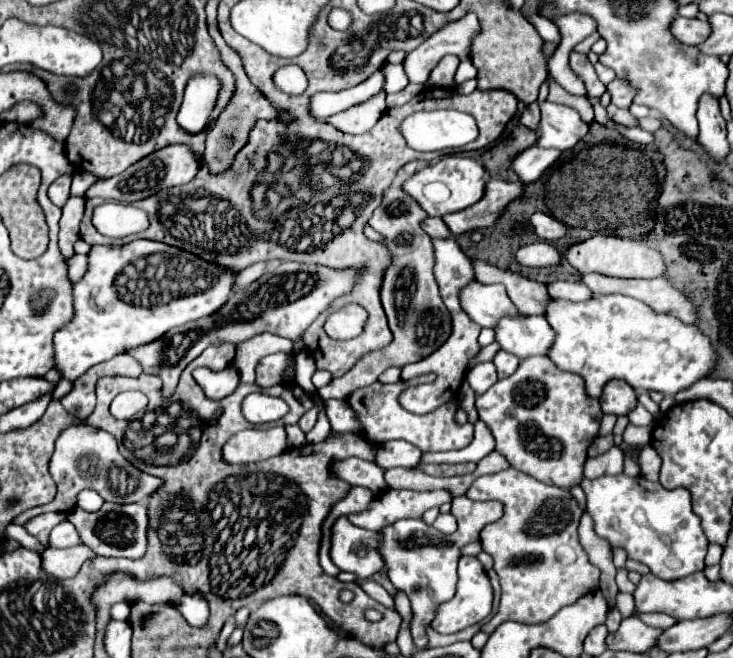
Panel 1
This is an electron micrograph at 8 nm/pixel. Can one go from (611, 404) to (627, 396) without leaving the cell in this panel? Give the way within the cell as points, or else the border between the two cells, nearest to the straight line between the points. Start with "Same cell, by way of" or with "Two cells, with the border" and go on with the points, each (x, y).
Same cell, by way of (620, 406)

